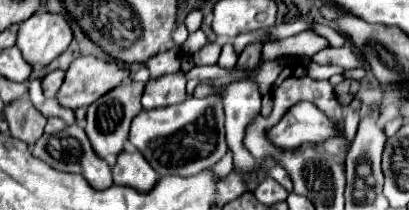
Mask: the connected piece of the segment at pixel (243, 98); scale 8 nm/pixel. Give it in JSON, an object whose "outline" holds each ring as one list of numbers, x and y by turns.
{"outline":[[252,78,242,82,232,82,226,88,220,88,218,96,222,100,226,114,226,142,234,152,234,168,256,170,258,162,242,146,242,138,244,138,244,128,260,112,262,94,258,90,258,82]]}

